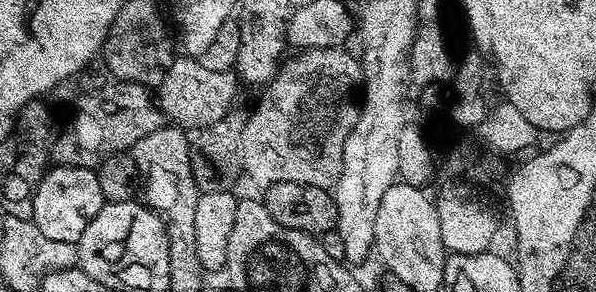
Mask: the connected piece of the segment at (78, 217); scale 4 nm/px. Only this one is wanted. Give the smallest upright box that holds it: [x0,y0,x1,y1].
[31,164,106,243]

